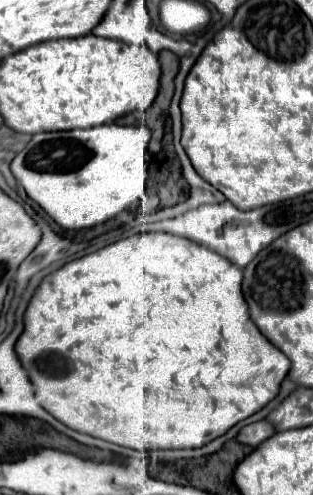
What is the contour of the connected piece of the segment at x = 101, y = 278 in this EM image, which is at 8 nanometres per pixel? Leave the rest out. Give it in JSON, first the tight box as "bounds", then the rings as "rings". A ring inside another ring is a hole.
{"bounds":[17,232,291,452],"rings":[[[141,232],[131,238],[109,244],[89,256],[73,260],[63,268],[47,274],[27,306],[25,332],[17,342],[17,354],[21,358],[23,368],[31,376],[35,396],[41,402],[41,406],[57,420],[65,422],[69,428],[141,452],[201,448],[211,440],[223,436],[235,424],[243,422],[245,418],[265,408],[279,394],[281,382],[289,374],[289,364],[291,364],[289,358],[279,348],[275,348],[265,336],[261,336],[259,328],[249,318],[249,308],[243,298],[241,284],[243,284],[243,270],[231,264],[227,258],[219,256],[217,252],[173,234]]]}

